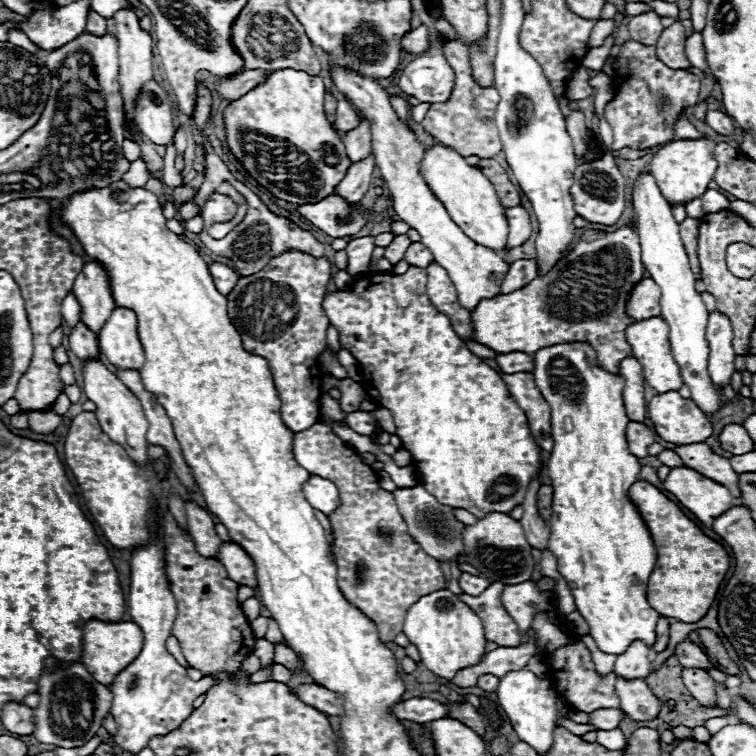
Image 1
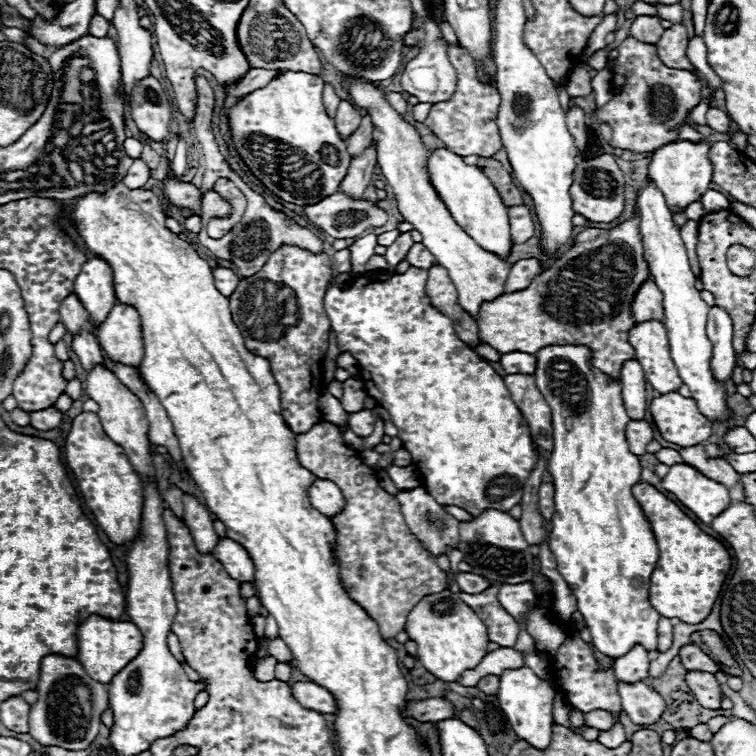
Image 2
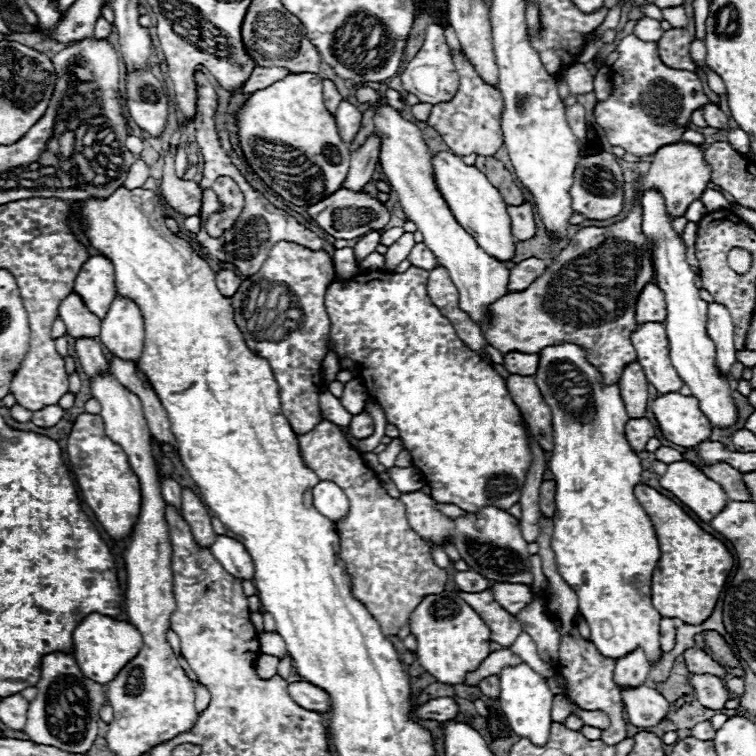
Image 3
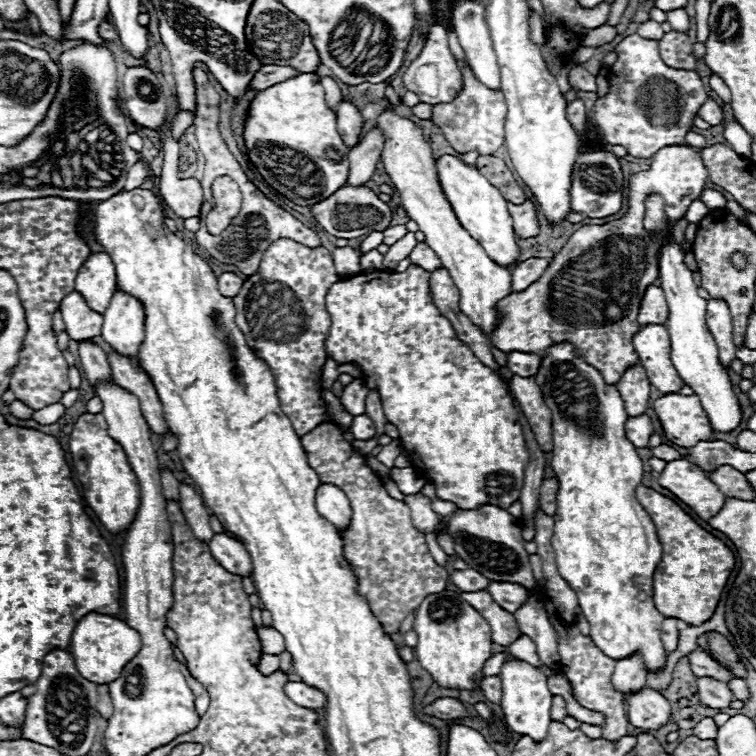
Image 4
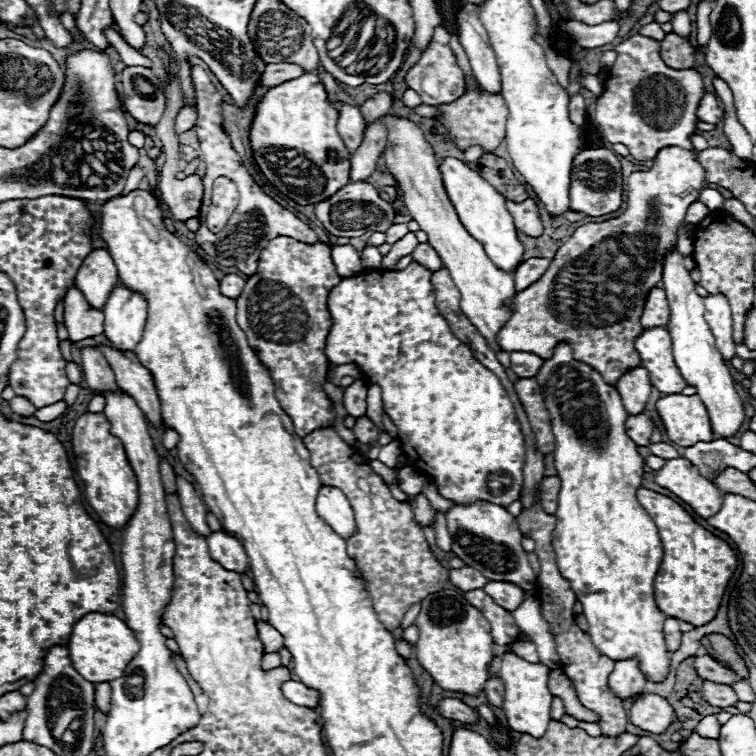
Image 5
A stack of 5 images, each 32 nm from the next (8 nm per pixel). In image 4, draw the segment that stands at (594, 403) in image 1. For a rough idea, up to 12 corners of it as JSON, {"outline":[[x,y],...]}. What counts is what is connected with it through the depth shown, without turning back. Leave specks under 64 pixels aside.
{"outline":[[568,342],[552,410],[552,548],[590,640],[666,660],[662,546],[616,386]]}

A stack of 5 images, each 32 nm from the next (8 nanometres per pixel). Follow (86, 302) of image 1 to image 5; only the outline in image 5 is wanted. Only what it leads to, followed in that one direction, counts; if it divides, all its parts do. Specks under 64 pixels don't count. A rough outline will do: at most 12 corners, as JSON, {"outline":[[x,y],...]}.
{"outline":[[104,248],[92,250],[76,274],[76,288],[94,310],[106,306],[116,264]]}

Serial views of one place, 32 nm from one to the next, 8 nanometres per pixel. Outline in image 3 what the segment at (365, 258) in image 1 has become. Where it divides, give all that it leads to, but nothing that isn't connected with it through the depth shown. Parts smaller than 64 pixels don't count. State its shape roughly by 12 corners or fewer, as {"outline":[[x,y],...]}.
{"outline":[[370,232],[362,236],[354,250],[358,272],[362,260],[380,244],[380,234]]}

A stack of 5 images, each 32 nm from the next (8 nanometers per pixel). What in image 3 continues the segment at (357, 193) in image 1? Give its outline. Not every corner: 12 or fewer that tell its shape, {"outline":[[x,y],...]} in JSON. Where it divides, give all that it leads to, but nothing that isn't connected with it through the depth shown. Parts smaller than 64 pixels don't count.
{"outline":[[372,134],[350,154],[342,188],[364,190],[378,164],[380,138]]}

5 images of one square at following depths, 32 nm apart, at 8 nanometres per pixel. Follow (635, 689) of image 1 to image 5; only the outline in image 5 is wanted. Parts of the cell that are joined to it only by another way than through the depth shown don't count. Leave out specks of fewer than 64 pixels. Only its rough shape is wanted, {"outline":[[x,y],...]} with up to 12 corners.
{"outline":[[658,694],[632,698],[630,722],[660,734],[674,710]]}

